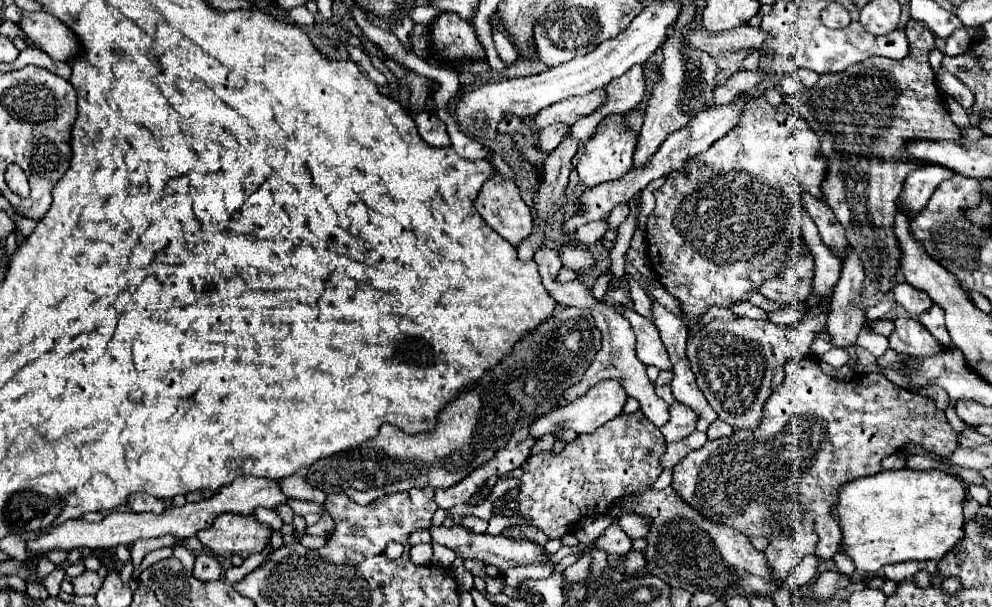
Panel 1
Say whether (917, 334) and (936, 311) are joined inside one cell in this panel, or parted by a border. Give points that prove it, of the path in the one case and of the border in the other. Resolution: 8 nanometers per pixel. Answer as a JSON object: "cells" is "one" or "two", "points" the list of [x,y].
{"cells":"two","points":[[919,317],[921,323],[927,328],[927,331],[929,331],[929,333],[931,333],[931,335],[933,335],[933,337],[942,346],[945,347]]}

